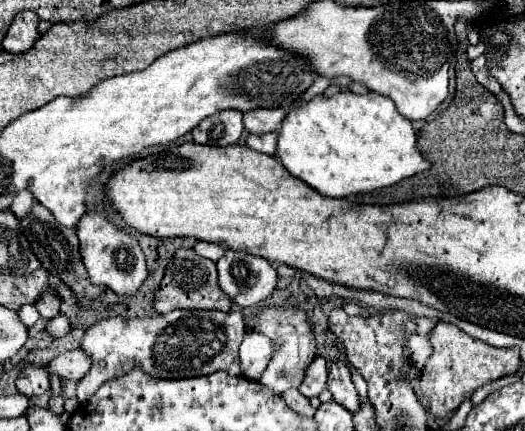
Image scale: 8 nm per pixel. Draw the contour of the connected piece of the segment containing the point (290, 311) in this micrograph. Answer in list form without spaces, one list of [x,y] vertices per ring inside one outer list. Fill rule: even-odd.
[[[290,296],[282,304],[272,304],[272,306],[264,308],[262,312],[254,314],[248,320],[246,328],[252,330],[252,332],[260,332],[260,334],[268,336],[272,340],[272,344],[276,344],[276,350],[274,350],[266,370],[260,376],[260,382],[268,384],[278,394],[284,394],[288,388],[298,388],[302,384],[306,366],[316,356],[316,340],[314,340],[312,324],[310,324],[310,320],[306,316],[306,310],[296,300],[296,296]]]

